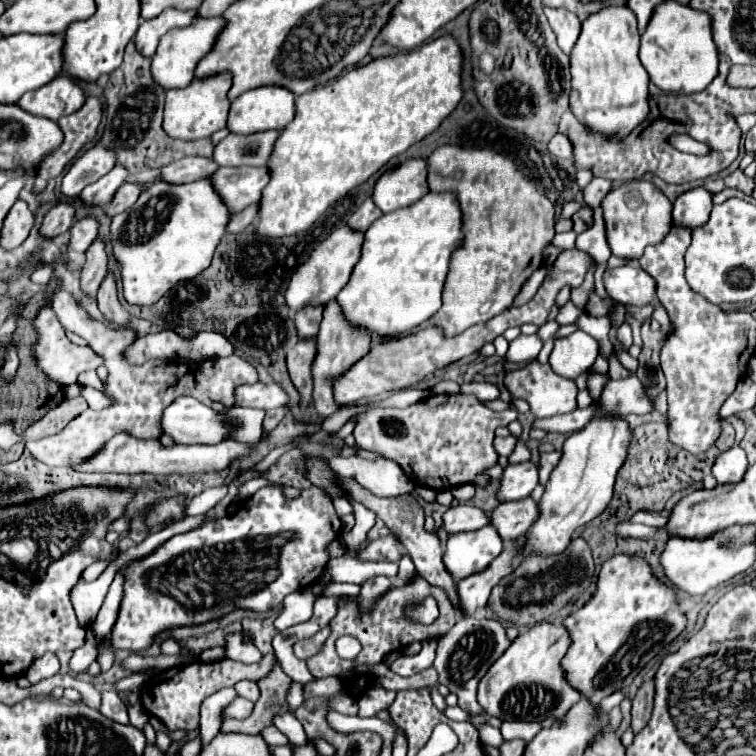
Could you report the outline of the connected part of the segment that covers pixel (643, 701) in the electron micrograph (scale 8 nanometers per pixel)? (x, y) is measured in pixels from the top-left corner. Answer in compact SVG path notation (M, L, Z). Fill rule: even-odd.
M646 680L646 682L642 682L642 686L638 688L638 692L632 700L632 730L634 730L634 734L638 730L642 730L646 726L646 722L650 720L652 700L654 700L654 680Z

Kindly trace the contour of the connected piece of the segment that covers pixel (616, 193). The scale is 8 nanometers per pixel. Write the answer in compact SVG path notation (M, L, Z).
M632 180L616 186L602 200L606 242L614 256L626 260L638 260L646 246L658 244L672 228L672 202L650 182Z

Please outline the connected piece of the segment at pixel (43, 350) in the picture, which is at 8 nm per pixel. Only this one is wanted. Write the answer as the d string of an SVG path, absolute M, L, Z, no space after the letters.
M42 306L38 310L38 314L32 320L34 332L36 332L36 340L32 344L32 358L38 364L38 368L50 376L50 380L54 380L60 386L70 386L76 384L76 378L80 372L84 370L96 370L102 364L102 358L98 354L94 354L88 346L76 346L72 344L66 334L62 324L58 324L58 318L54 316L50 306Z

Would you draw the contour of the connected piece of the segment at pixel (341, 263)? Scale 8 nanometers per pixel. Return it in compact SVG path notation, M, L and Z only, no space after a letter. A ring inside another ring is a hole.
M343 225L335 228L328 238L318 242L316 248L312 250L310 258L294 270L294 274L288 282L288 288L284 292L288 308L292 312L298 312L298 308L304 308L306 304L326 306L330 300L334 300L336 294L346 286L346 282L352 274L352 268L358 262L362 240L364 240L362 234L352 232L347 225Z

